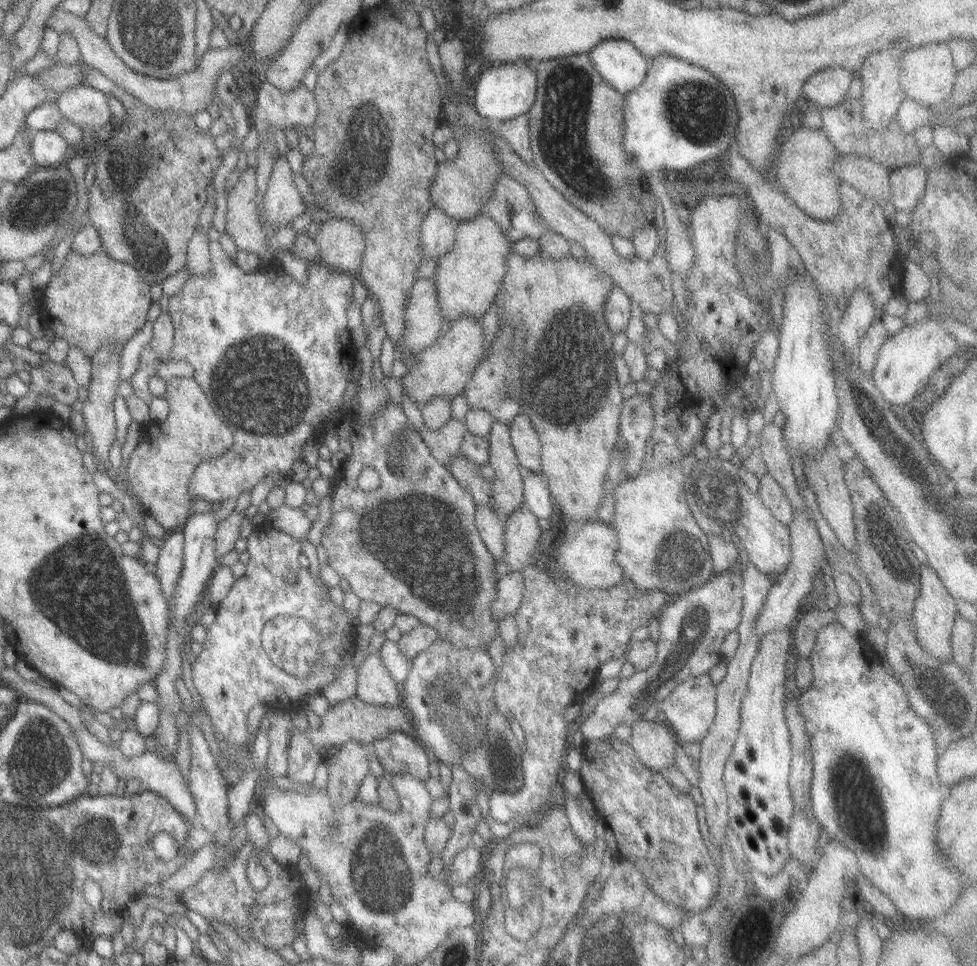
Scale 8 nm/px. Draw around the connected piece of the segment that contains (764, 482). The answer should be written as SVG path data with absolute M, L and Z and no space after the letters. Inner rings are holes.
M767 472L759 478L758 481L759 500L765 504L765 507L769 510L769 514L771 514L775 520L779 521L779 523L785 527L789 526L792 511L779 485L767 475Z

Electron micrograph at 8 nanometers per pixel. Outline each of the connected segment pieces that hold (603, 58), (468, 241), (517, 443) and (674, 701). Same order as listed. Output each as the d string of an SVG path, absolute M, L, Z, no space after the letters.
M620 39L602 41L587 56L593 70L622 95L639 86L648 65L630 42Z
M484 214L458 223L453 244L445 255L437 259L432 276L439 314L445 324L461 316L482 318L494 302L505 272L504 263L512 253L513 244L505 238L497 224Z
M518 414L508 424L510 444L515 453L518 467L537 475L540 473L541 445L537 433L524 414Z
M697 675L682 680L673 690L657 704L659 713L663 715L665 726L673 732L675 741L679 746L689 743L700 743L715 712L715 686L708 675Z

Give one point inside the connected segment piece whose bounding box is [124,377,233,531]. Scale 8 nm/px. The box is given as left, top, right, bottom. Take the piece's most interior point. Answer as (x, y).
(158, 471)

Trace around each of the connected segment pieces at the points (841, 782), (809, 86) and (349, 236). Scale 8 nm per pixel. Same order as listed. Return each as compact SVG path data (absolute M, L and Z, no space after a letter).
M837 622L827 624L818 630L816 641L808 656L812 670L812 681L803 692L797 692L797 706L804 720L804 729L809 738L809 748L812 760L812 777L809 789L809 798L812 815L815 817L820 829L827 834L829 842L837 841L844 844L856 856L859 872L869 882L872 882L896 908L897 918L901 920L917 920L917 924L937 923L941 920L943 912L947 910L957 898L959 892L959 880L953 876L951 868L945 870L945 864L941 862L941 856L933 844L933 832L935 832L935 818L941 801L944 799L945 791L935 772L935 742L929 726L924 720L917 718L913 710L907 704L905 692L889 674L885 674L879 663L873 663L869 655L863 651L857 637L851 636Z
M834 66L812 74L800 88L800 96L809 100L812 108L827 109L846 98L851 80L851 70Z
M329 218L320 223L312 236L319 254L318 264L337 274L357 276L363 239L360 228L350 220Z

